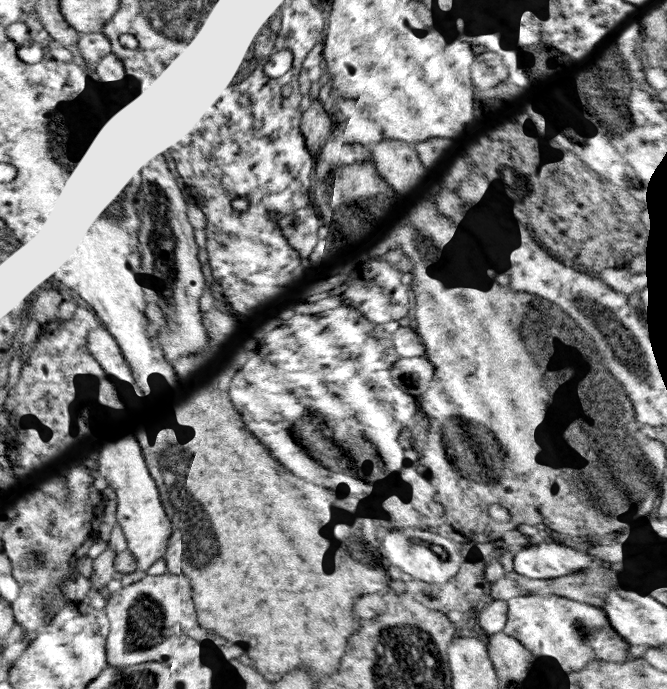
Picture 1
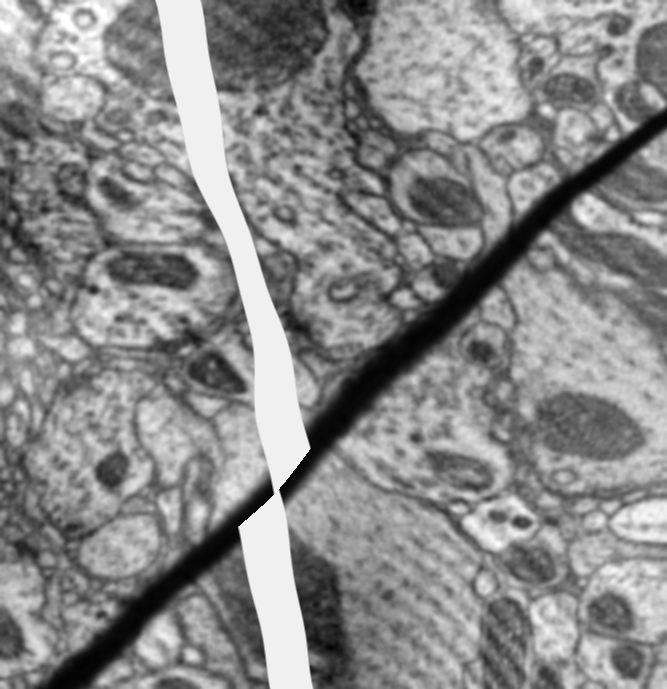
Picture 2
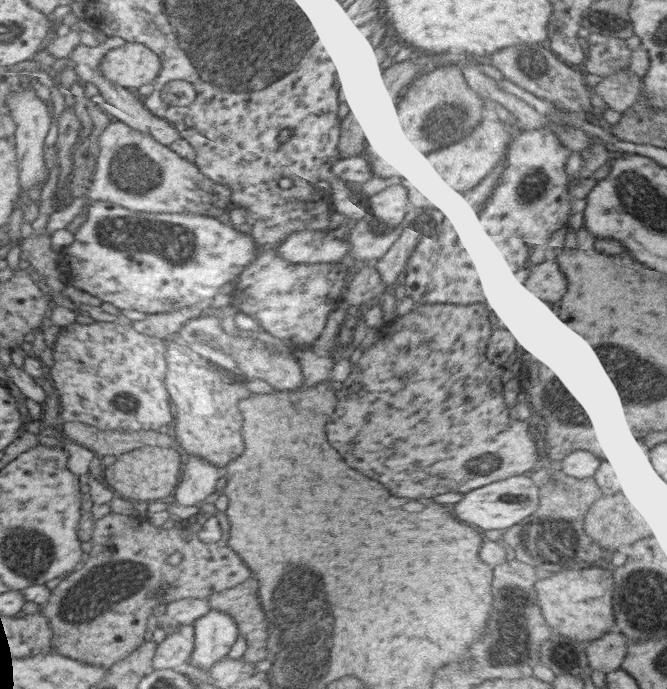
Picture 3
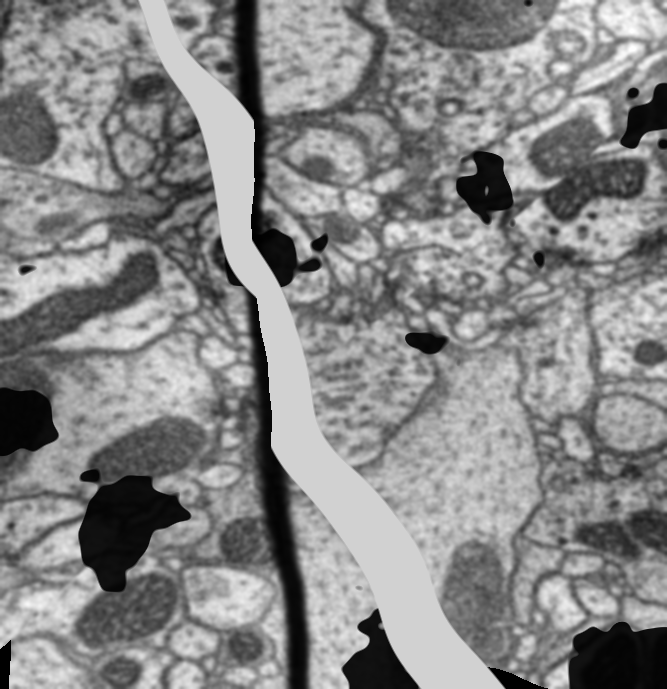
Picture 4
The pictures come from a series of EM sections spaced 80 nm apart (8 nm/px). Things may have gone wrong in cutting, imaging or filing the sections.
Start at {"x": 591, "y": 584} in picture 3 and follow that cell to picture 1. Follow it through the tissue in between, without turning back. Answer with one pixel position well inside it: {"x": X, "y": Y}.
{"x": 472, "y": 681}

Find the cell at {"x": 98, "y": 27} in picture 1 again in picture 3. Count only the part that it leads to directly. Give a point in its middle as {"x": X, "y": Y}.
{"x": 134, "y": 64}

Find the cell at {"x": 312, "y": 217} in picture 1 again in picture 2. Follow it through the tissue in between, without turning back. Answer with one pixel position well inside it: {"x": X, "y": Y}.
{"x": 376, "y": 212}

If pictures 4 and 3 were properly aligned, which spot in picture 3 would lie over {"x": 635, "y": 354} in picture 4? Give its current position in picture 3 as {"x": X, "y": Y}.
{"x": 132, "y": 402}

